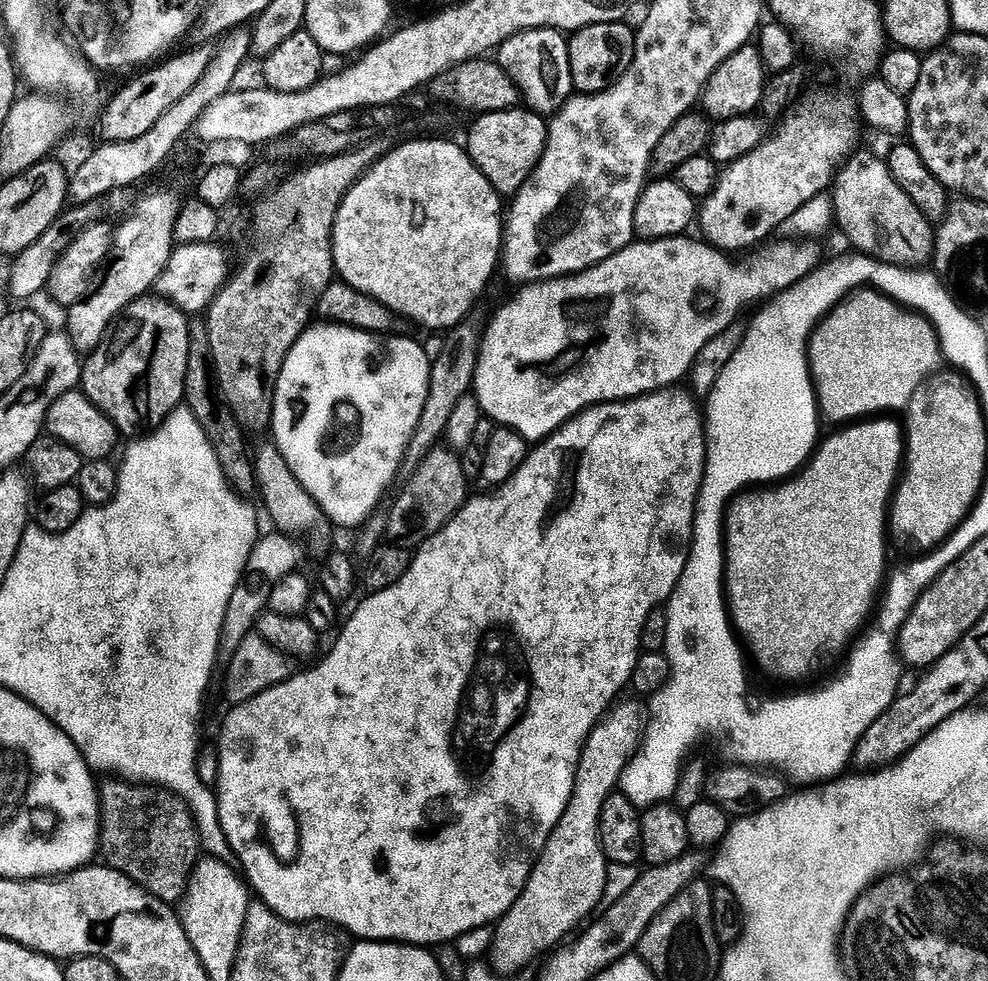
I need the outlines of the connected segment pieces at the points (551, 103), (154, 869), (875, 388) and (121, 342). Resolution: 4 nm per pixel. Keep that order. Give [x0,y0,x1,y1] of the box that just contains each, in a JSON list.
[[498,28,573,114],[98,778,202,906],[804,280,941,425],[80,296,191,438]]

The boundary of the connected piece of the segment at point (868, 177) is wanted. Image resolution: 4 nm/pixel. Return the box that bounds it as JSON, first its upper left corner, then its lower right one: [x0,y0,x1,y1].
[830,152,936,266]

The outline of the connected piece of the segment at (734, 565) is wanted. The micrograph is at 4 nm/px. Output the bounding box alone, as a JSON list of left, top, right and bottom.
[728,418,906,680]

